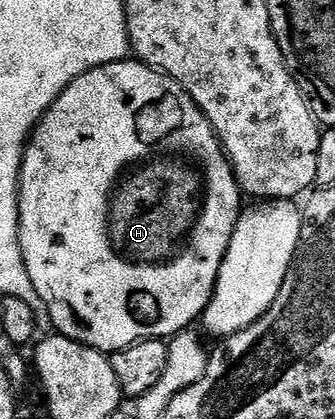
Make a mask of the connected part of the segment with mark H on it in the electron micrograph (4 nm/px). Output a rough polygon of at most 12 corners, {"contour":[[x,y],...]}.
{"contour":[[137,59],[34,127],[20,247],[107,355],[205,313],[244,212]]}

